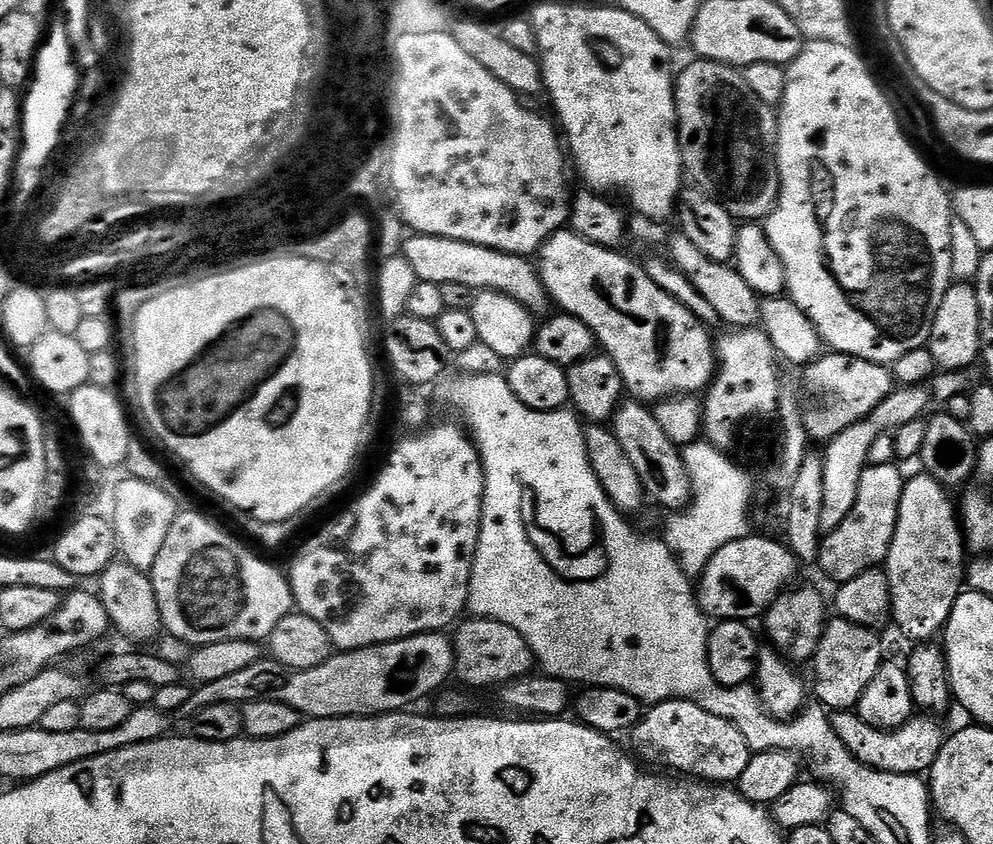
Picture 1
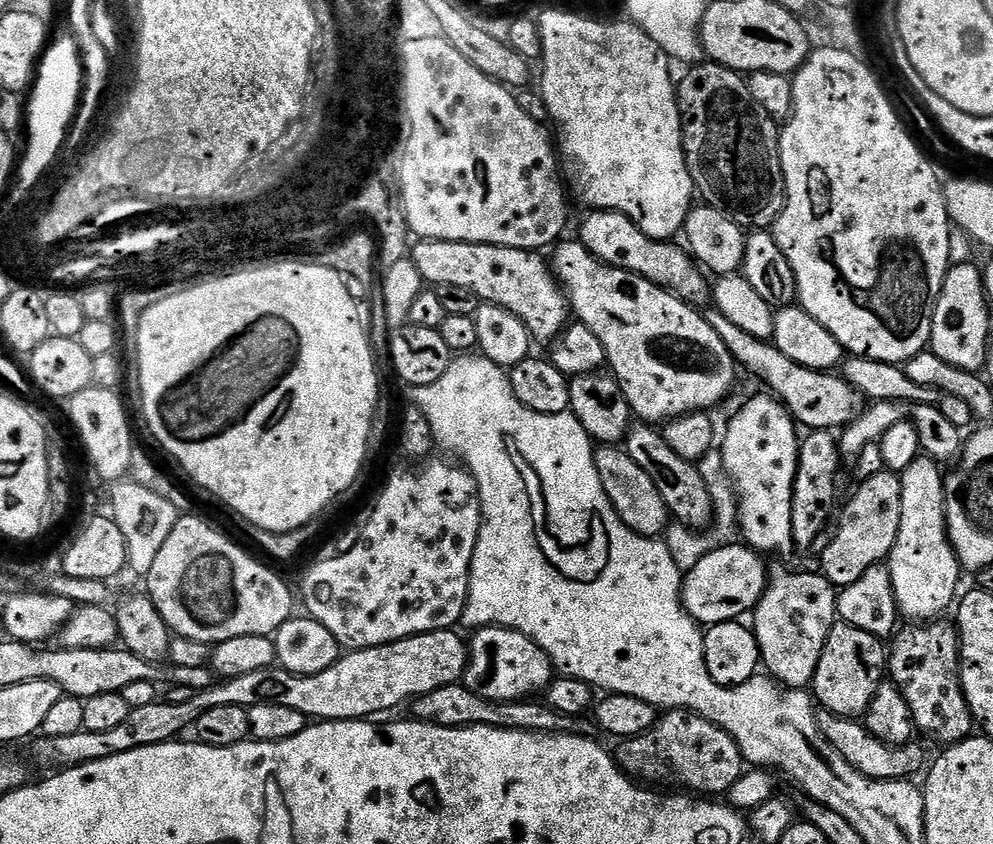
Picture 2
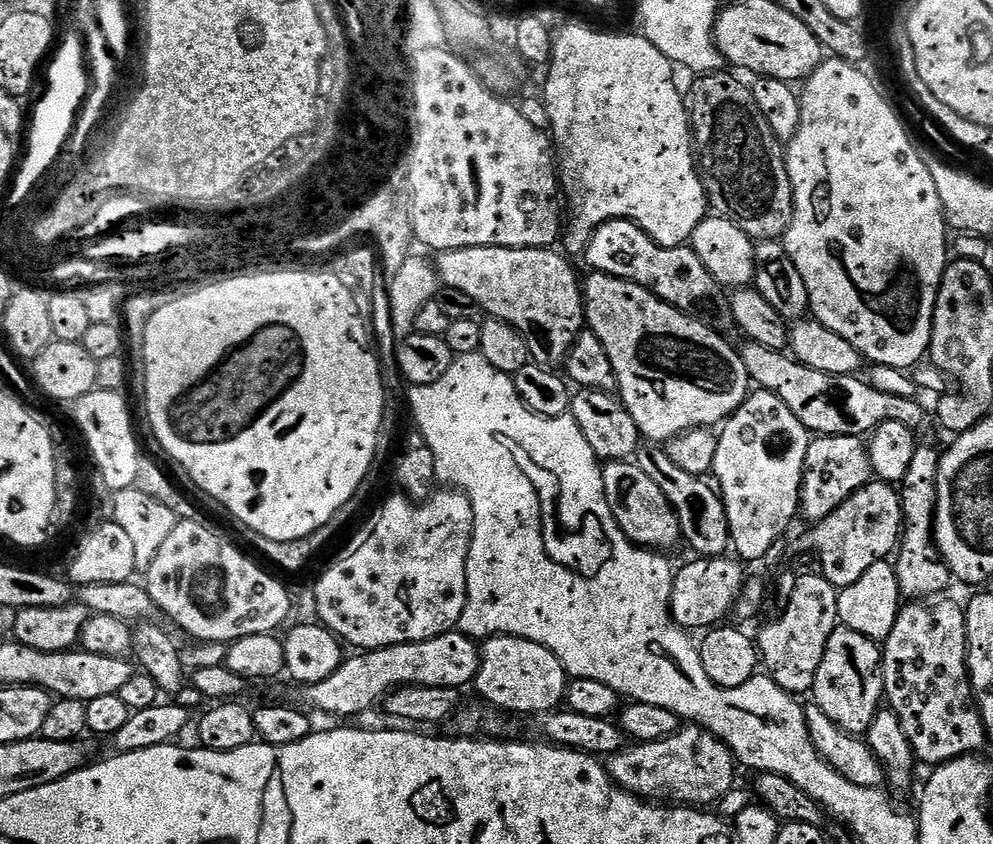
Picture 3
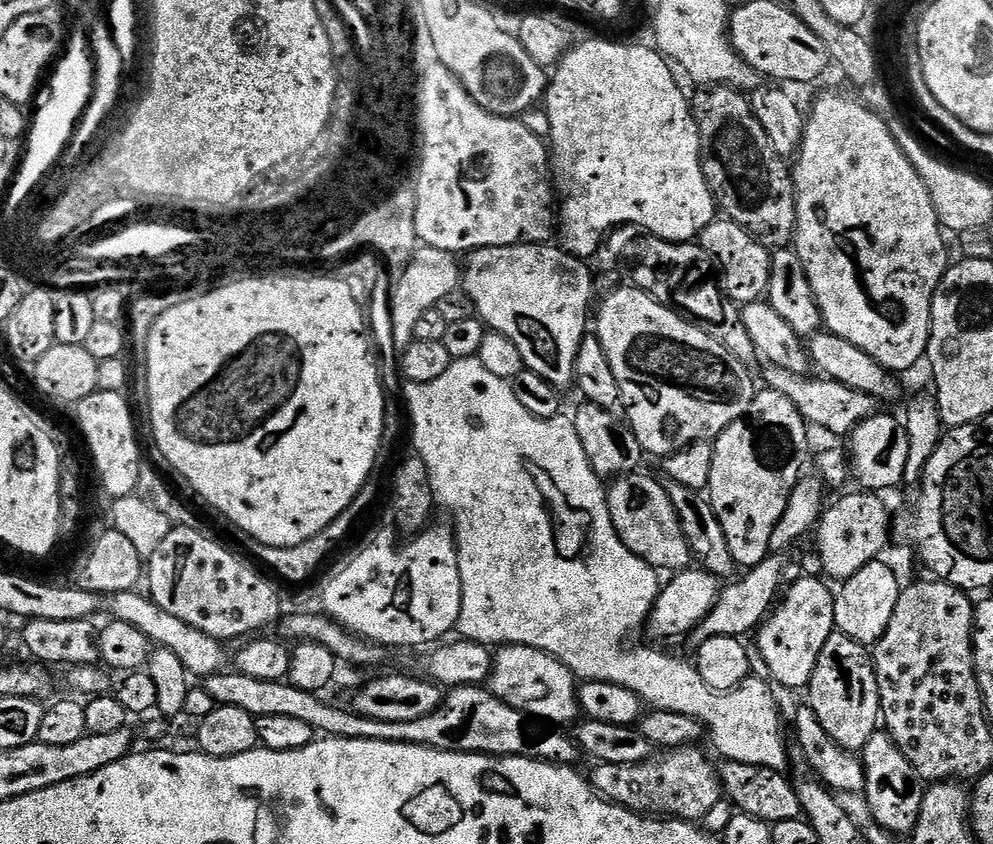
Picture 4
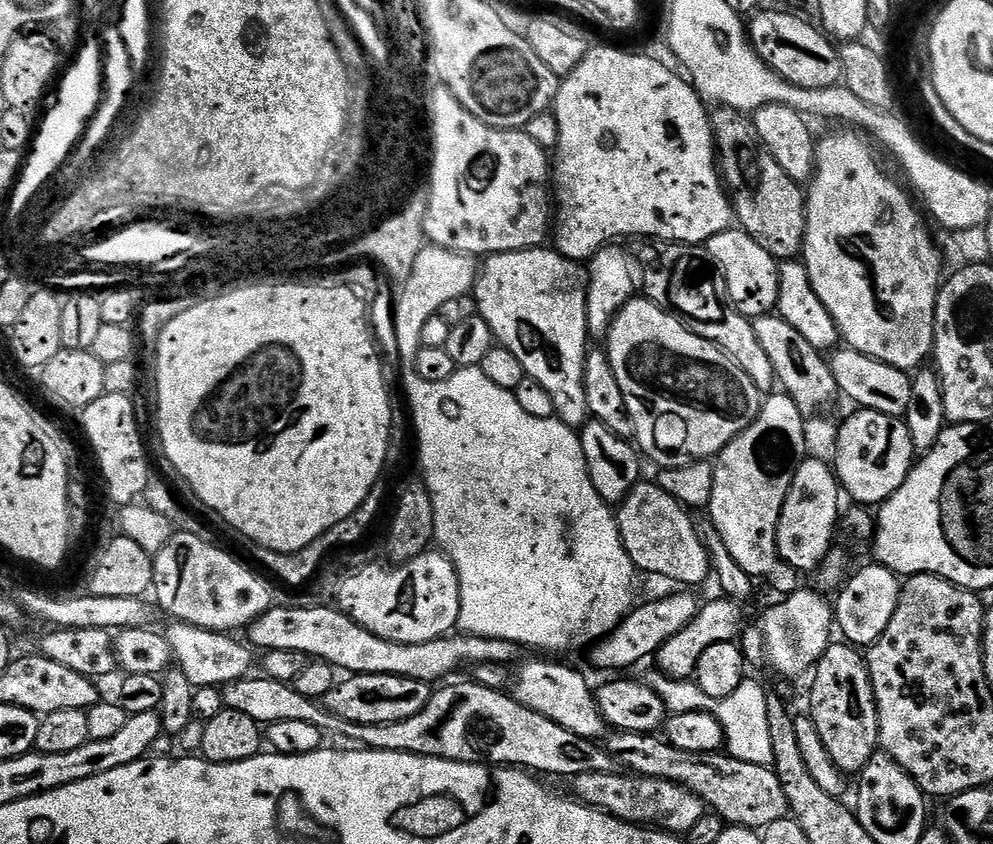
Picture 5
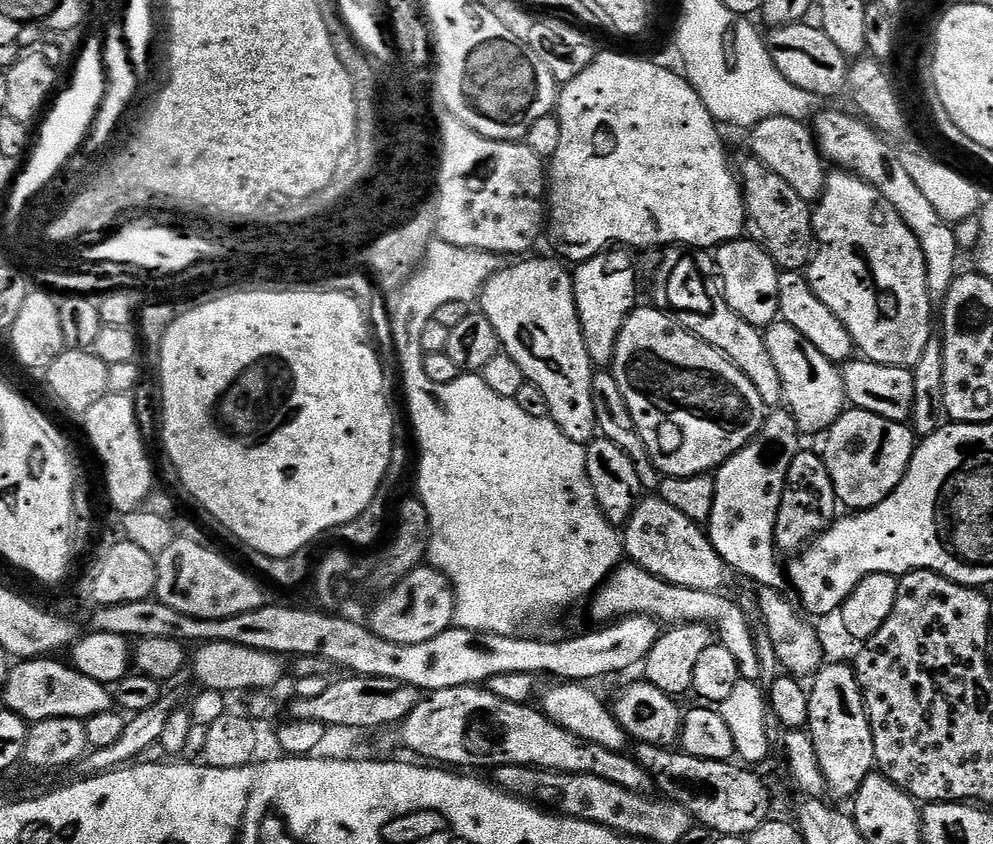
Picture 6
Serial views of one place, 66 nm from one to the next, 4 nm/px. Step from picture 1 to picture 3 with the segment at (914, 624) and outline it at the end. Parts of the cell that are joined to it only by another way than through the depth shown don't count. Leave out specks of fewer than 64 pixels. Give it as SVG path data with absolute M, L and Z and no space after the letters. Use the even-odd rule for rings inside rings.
M924 442L917 443L914 450L914 458L910 458L910 470L906 470L902 483L899 485L900 505L904 507L904 527L898 545L898 551L894 556L894 565L897 574L898 586L901 597L912 602L924 602L929 598L939 597L948 588L948 583L953 583L954 577L940 559L936 550L934 539L934 521L936 518L936 479L938 478L938 466L942 452L938 447L931 448Z

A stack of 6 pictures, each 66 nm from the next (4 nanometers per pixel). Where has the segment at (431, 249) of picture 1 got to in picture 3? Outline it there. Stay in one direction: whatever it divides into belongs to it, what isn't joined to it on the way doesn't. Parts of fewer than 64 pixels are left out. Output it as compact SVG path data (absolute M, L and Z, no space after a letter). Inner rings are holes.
M459 248L453 252L439 253L434 267L441 285L470 294L481 313L488 312L484 314L491 319L501 320L516 328L526 342L531 363L556 370L568 359L572 343L586 324L581 277L576 277L568 261L571 259L557 252L552 248Z

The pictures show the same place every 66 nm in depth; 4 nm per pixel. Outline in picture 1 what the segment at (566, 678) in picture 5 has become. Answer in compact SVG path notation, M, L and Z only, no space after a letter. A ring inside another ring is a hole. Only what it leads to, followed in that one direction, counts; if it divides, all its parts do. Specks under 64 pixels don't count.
M472 616L468 618L468 621L466 620L455 629L457 632L456 636L454 635L456 650L454 676L457 681L461 680L461 685L472 690L476 690L474 688L495 690L500 685L509 684L511 680L527 676L533 671L532 651L526 638L522 638L522 634L518 634L518 630L497 620L487 620L481 616Z

